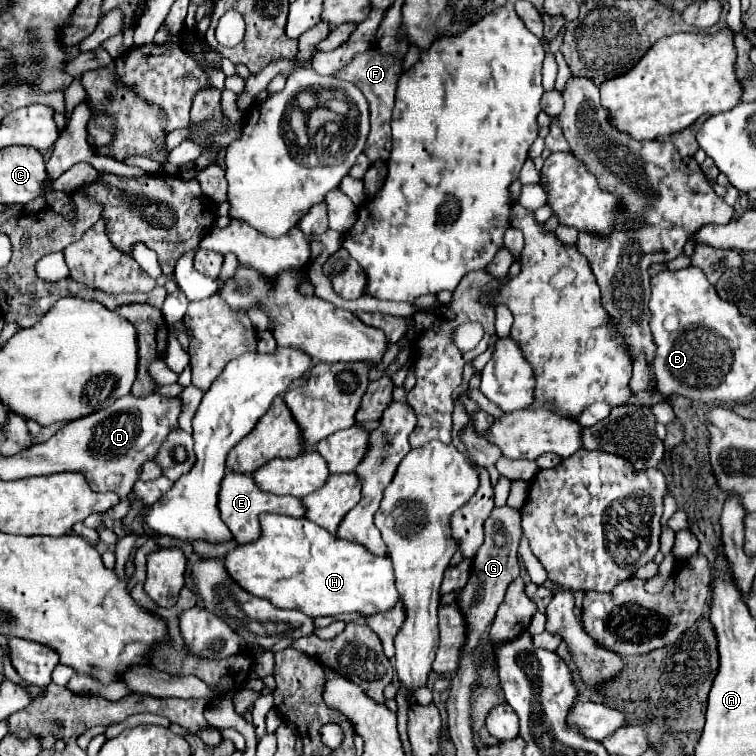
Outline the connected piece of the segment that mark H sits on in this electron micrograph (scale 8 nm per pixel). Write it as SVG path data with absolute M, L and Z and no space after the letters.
M261 514L261 538L249 544L239 544L223 556L227 574L249 594L267 598L277 608L301 610L309 616L337 616L343 612L361 612L363 616L385 612L399 602L395 590L395 576L389 558L377 558L353 542L341 542L341 538L321 530L307 518L289 518L277 514Z

